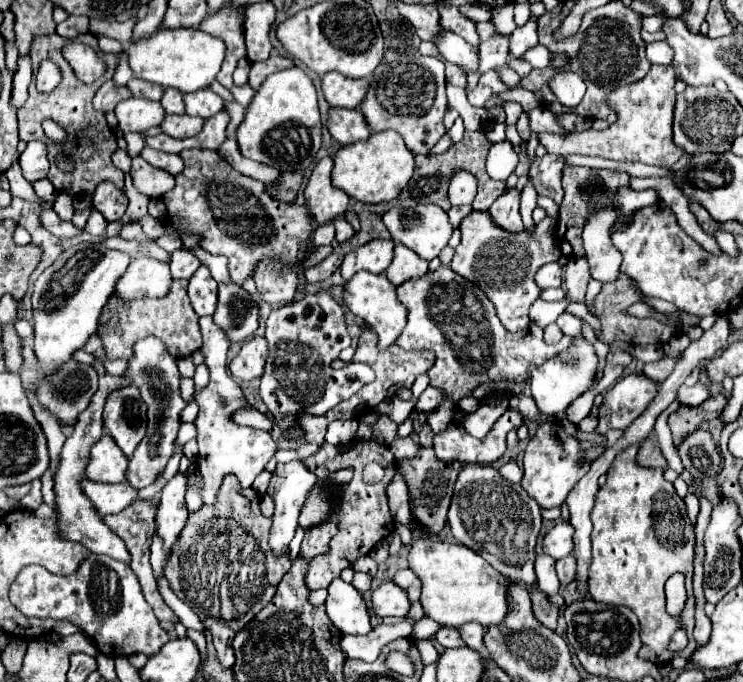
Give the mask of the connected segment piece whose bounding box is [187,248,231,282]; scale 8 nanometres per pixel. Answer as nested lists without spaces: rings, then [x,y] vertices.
[[[187,248],[191,254],[195,254],[213,274],[213,278],[217,282],[231,282],[229,272],[227,272],[227,258],[223,256],[211,256],[209,252],[203,252],[201,248]]]

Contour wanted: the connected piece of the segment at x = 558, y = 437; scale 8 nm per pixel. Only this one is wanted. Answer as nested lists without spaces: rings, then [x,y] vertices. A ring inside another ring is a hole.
[[[543,422],[539,424],[539,428],[535,430],[535,434],[531,436],[531,442],[527,446],[527,452],[525,452],[525,472],[523,472],[523,480],[521,480],[521,486],[527,490],[527,494],[531,494],[533,500],[539,502],[541,508],[559,508],[567,494],[573,490],[573,486],[587,474],[589,466],[591,466],[591,460],[595,460],[597,456],[603,454],[603,446],[601,448],[595,448],[595,450],[589,450],[587,454],[579,448],[579,442],[577,438],[569,436],[561,424],[555,424],[555,422]],[[581,460],[587,460],[585,466],[579,466]]]

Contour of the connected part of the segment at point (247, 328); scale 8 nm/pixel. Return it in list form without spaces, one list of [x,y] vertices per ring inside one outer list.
[[[219,284],[219,302],[213,314],[215,324],[227,332],[231,344],[245,342],[255,336],[259,326],[259,308],[251,294],[237,284]]]

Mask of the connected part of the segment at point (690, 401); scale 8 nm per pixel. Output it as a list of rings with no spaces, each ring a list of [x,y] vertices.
[[[695,384],[695,386],[679,386],[677,390],[677,402],[685,404],[685,406],[699,406],[701,402],[705,402],[709,396],[709,390],[705,384]]]

